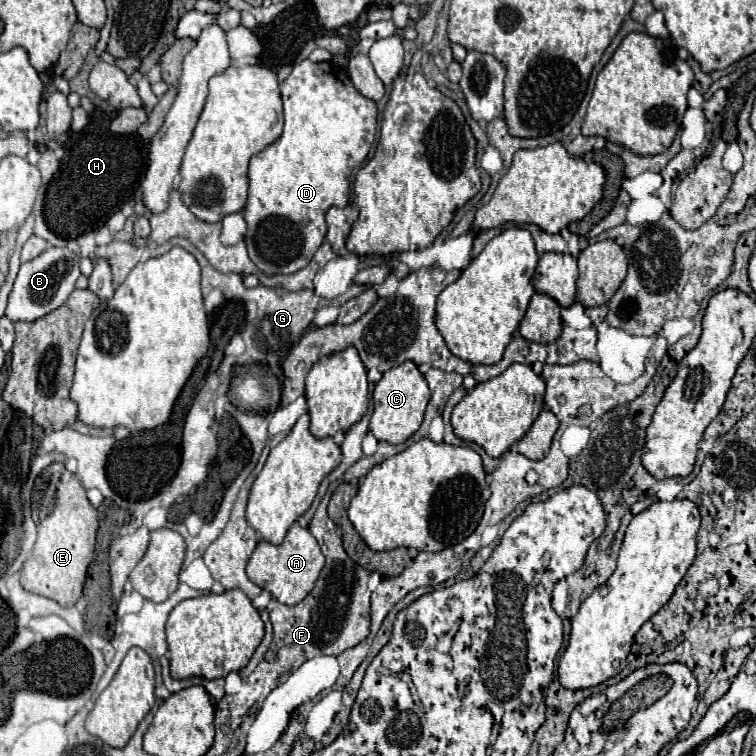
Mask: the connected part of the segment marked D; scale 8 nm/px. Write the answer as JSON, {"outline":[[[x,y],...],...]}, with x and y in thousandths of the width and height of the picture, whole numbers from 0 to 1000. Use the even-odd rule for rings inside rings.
{"outline":[[[399,81],[394,86],[389,86],[386,97],[378,102],[376,110],[370,110],[370,123],[373,123],[373,136],[376,136],[376,176],[360,189],[354,192],[349,200],[344,200],[341,205],[336,205],[331,210],[331,221],[328,221],[328,237],[331,237],[331,247],[328,247],[328,266],[325,266],[325,274],[323,274],[323,290],[325,290],[325,298],[328,298],[328,306],[325,306],[325,327],[328,327],[328,337],[333,343],[333,348],[352,364],[386,364],[392,358],[397,358],[399,353],[405,353],[410,348],[410,343],[415,340],[415,335],[421,332],[421,327],[426,324],[429,313],[431,313],[431,292],[429,292],[429,284],[437,274],[458,274],[460,271],[460,261],[463,261],[463,231],[468,226],[468,221],[476,221],[481,216],[495,189],[495,181],[497,181],[497,168],[500,168],[500,147],[497,147],[497,136],[479,128],[468,112],[463,110],[458,94],[452,89],[442,89],[439,83],[413,83],[413,81]]]}

